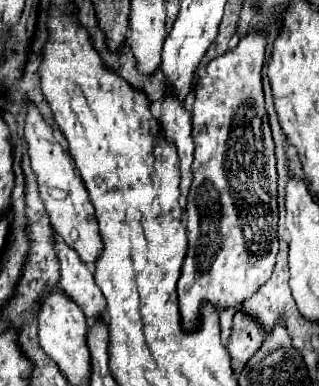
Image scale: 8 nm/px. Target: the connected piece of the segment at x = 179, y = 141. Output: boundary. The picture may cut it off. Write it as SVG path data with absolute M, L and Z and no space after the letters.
M164 98L162 102L162 118L164 136L176 144L176 152L180 156L180 170L182 170L182 198L188 194L188 188L192 184L192 154L194 154L194 142L192 142L192 126L190 126L190 112L184 108L182 102L176 102L176 98Z

